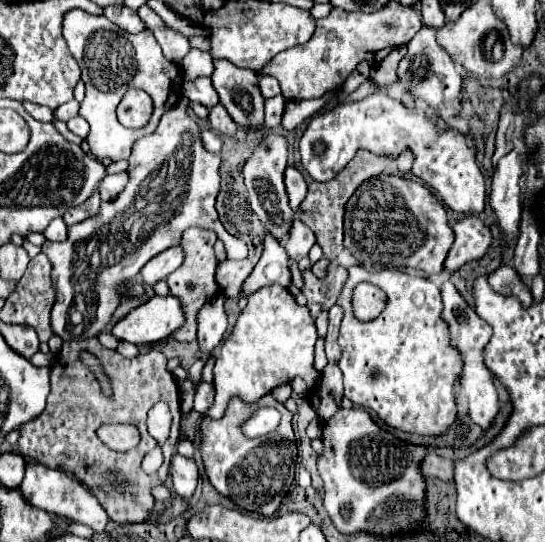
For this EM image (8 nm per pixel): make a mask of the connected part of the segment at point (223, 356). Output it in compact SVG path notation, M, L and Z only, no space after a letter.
M264 286L248 298L248 306L238 316L232 334L224 340L214 364L214 388L216 398L204 416L222 418L226 404L232 396L240 396L246 402L254 402L276 386L300 376L308 388L316 386L320 372L314 368L314 344L316 326L308 314L308 308L298 306L292 294L284 286Z

